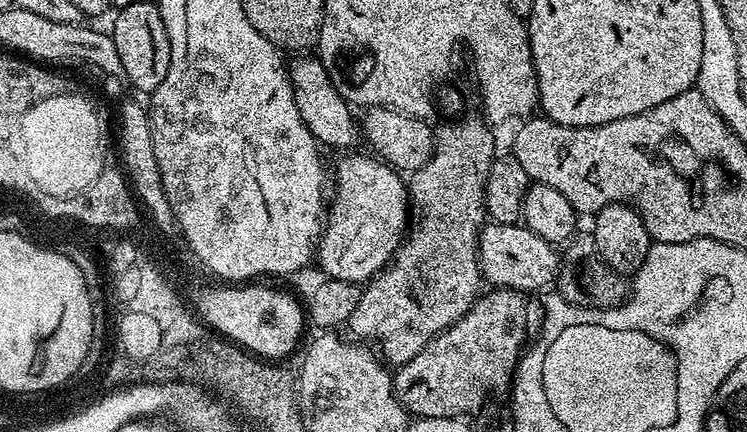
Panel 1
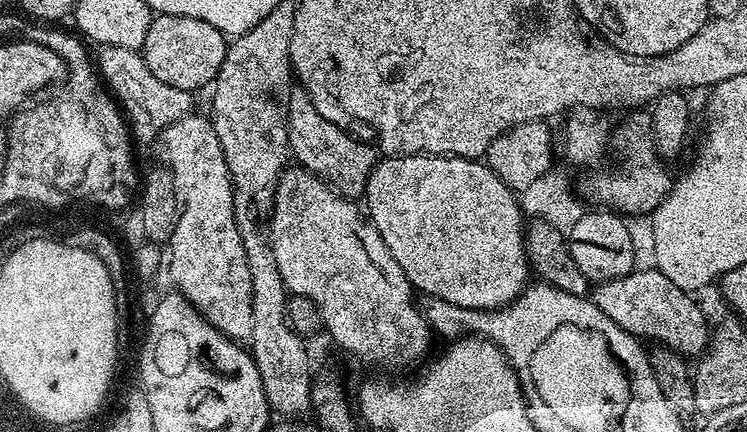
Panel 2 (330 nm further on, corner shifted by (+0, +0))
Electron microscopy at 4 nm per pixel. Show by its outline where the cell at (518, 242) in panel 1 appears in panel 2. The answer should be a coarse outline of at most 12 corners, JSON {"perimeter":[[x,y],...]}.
{"perimeter":[[655,266],[590,299],[632,337],[685,358],[710,343],[703,310]]}

